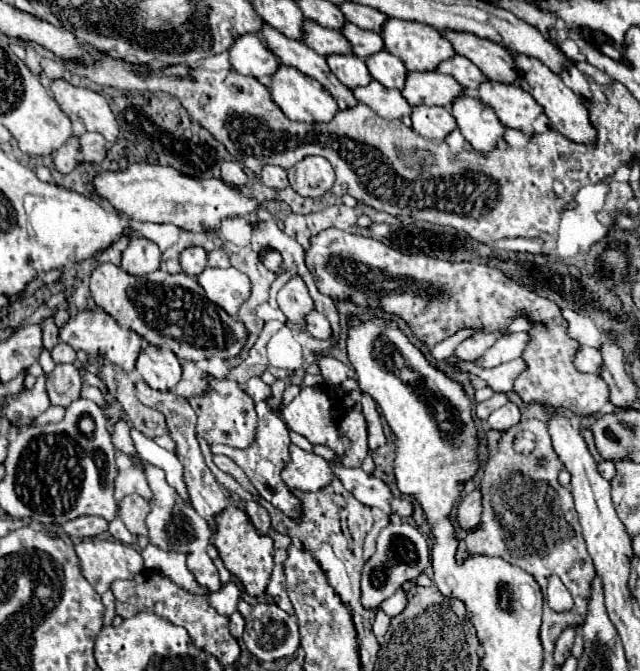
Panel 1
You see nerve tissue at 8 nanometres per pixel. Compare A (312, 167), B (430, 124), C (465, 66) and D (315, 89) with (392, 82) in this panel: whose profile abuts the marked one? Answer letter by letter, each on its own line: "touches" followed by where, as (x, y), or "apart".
A: apart
B: apart
C: apart
D: apart

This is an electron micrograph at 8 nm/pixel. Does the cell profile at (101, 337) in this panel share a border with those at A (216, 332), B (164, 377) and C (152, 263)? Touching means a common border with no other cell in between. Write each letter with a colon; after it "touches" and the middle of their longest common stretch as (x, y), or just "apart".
A: touches (119, 324)
B: touches (136, 357)
C: apart

